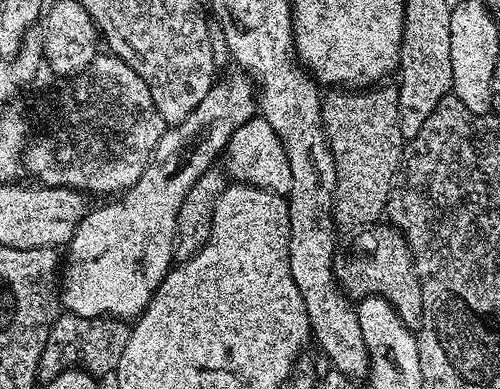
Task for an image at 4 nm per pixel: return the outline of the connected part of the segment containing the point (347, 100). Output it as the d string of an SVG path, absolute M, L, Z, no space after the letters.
M376 84L370 88L335 88L322 95L323 135L333 152L337 168L335 189L335 221L340 227L354 222L378 223L384 217L387 200L391 196L393 179L396 177L405 139L399 119L398 85Z

